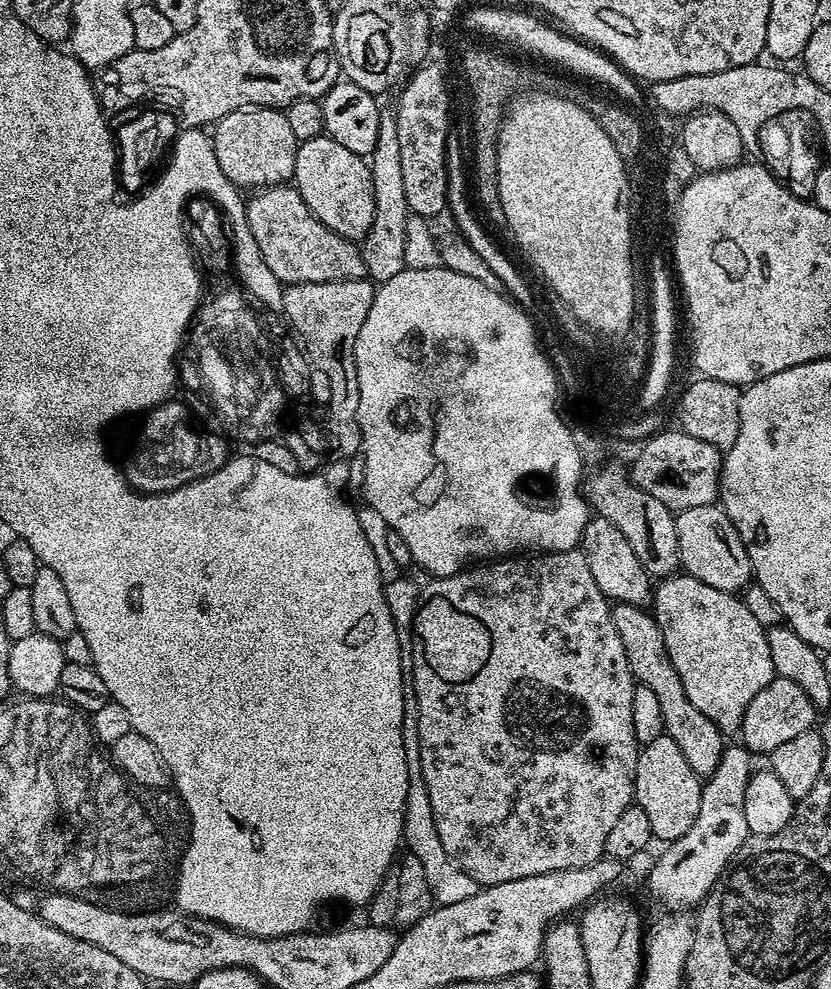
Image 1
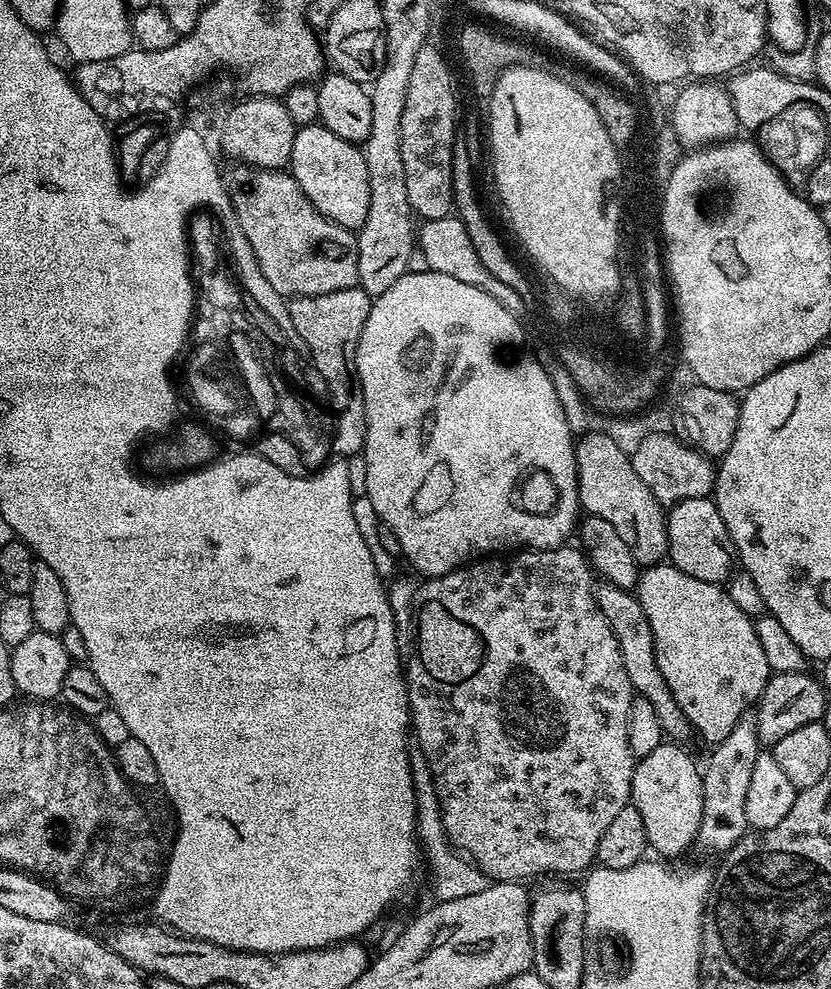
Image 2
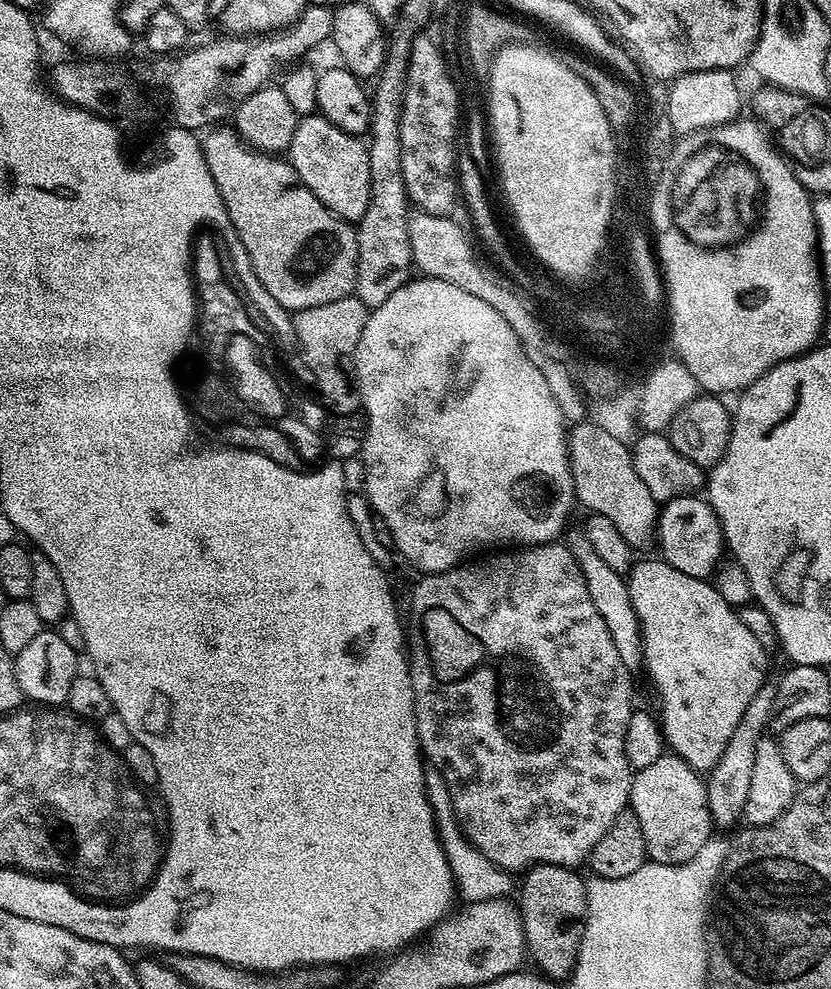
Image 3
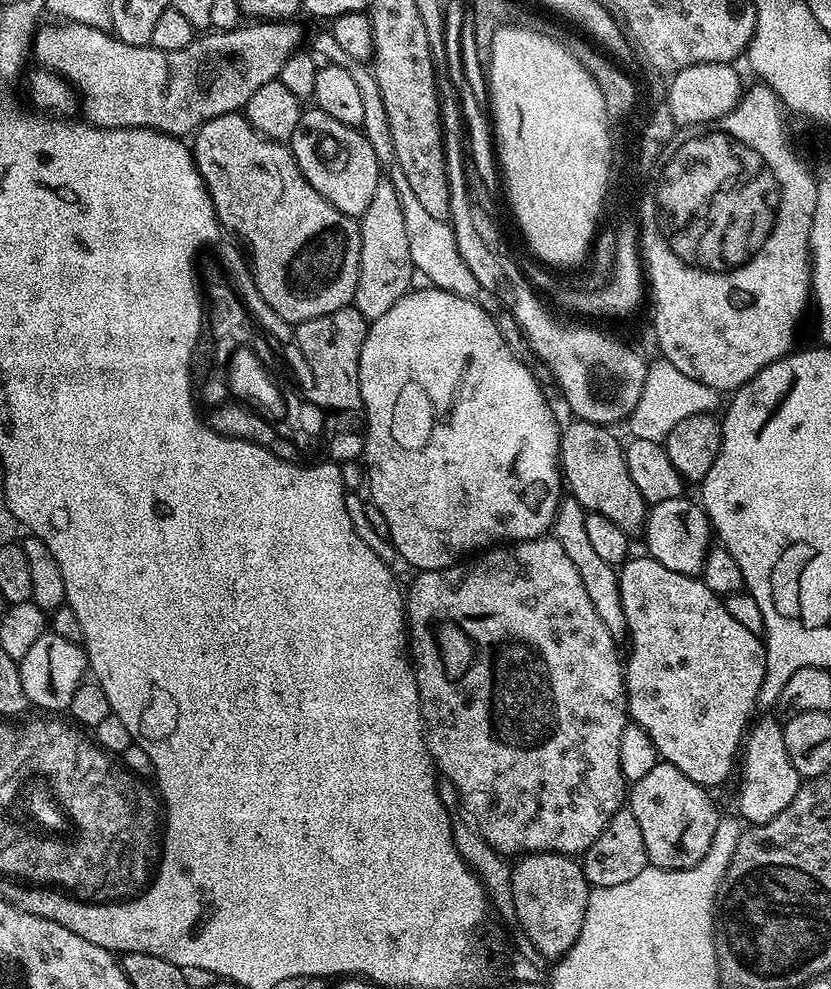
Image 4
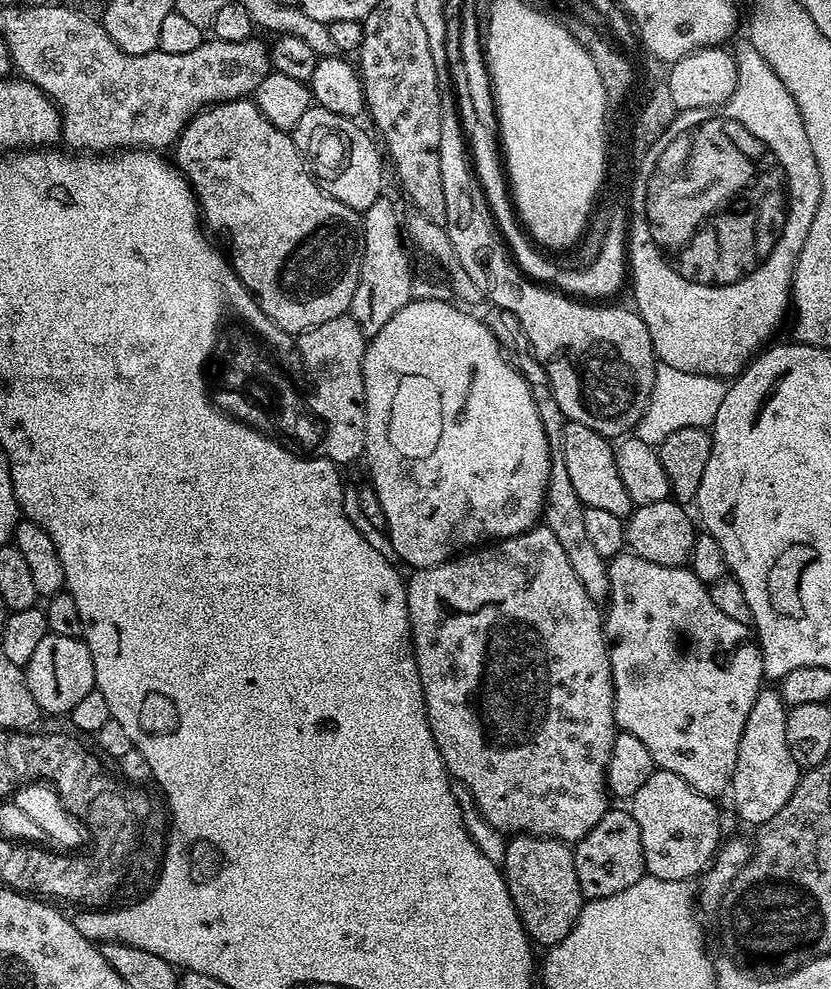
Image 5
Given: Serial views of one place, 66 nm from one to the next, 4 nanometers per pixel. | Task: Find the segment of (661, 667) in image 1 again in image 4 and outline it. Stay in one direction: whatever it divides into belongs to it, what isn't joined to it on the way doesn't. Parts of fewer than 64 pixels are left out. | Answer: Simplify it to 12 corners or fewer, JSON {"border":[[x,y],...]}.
{"border":[[570,494],[550,534],[566,550],[606,630],[628,630],[620,577],[594,551],[588,513]]}

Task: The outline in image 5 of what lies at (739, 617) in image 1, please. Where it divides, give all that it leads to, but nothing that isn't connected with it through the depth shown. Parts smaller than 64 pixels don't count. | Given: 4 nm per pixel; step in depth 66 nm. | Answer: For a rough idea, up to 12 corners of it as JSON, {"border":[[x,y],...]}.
{"border":[[608,560],[616,727],[732,787],[766,680],[691,567]]}

